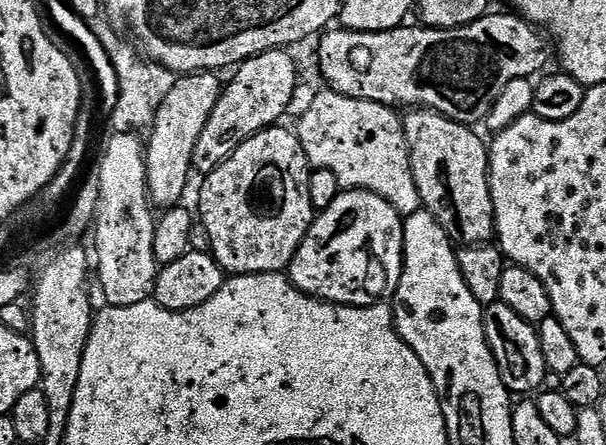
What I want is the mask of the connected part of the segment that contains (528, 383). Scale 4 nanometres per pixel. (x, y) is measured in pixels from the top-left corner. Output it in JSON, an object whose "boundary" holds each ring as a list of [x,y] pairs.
{"boundary":[[[492,303],[484,308],[484,332],[490,353],[494,353],[502,385],[506,385],[509,393],[516,397],[528,397],[539,392],[549,369],[542,357],[542,347],[538,345],[538,333],[533,323],[518,317],[510,305]]]}

